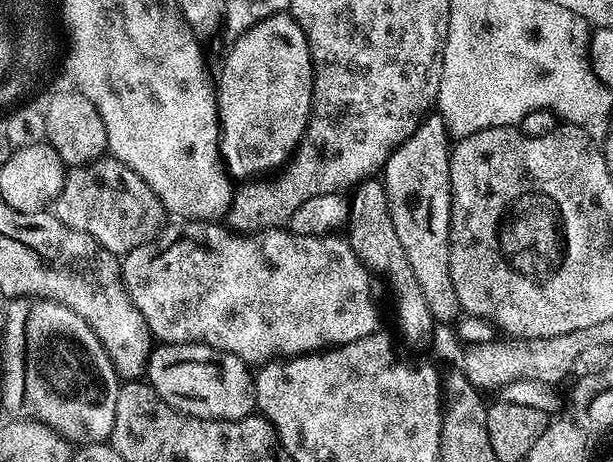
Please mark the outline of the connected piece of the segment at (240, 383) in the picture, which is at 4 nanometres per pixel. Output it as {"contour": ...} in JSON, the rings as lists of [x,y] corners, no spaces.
{"contour":[[[161,343],[154,346],[149,354],[147,382],[155,389],[155,393],[167,405],[185,415],[194,415],[200,419],[246,419],[254,414],[257,398],[253,392],[255,375],[250,364],[244,363],[226,351],[217,351],[202,343]]]}

